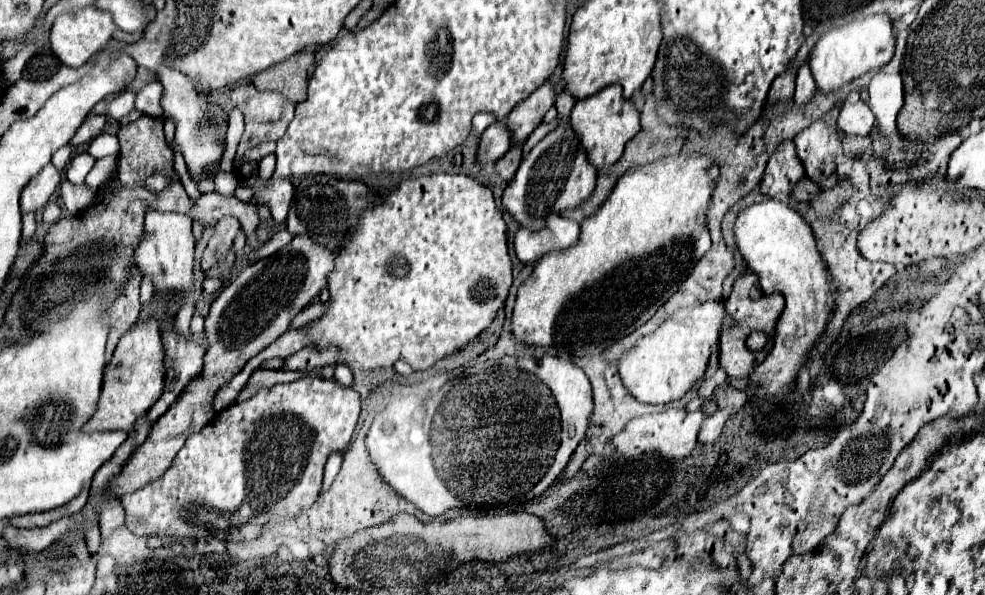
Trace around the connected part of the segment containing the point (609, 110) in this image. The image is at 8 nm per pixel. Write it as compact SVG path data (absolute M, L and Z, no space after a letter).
M610 84L588 98L576 100L570 114L570 124L574 126L574 130L578 130L590 162L594 162L596 168L602 168L614 164L622 156L626 142L640 132L640 112L636 110L632 100L626 100L622 96L622 86Z

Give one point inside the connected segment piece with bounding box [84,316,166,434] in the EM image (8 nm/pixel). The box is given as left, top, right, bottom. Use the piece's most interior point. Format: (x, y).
(133, 380)

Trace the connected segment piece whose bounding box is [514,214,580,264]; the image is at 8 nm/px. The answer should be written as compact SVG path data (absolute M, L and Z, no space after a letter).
M554 214L546 220L546 226L540 230L520 226L514 238L514 250L516 256L524 264L528 264L540 260L550 250L572 246L578 240L578 234L580 234L578 222Z

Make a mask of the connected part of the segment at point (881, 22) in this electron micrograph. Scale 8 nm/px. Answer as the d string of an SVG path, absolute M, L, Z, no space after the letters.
M872 14L828 30L826 34L822 34L822 38L810 52L810 70L816 78L816 88L832 92L842 84L862 76L864 72L888 64L894 54L894 46L894 26L888 14Z

